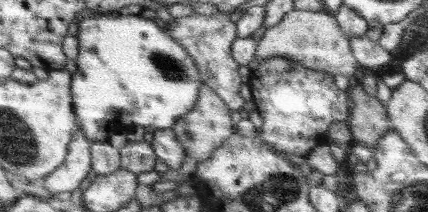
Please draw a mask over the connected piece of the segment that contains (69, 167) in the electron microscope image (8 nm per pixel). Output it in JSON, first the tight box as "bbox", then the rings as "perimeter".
{"bbox":[44,126,91,194],"perimeter":[[[78,126],[68,145],[64,162],[44,178],[44,188],[52,194],[73,191],[80,186],[91,169],[90,142]]]}

